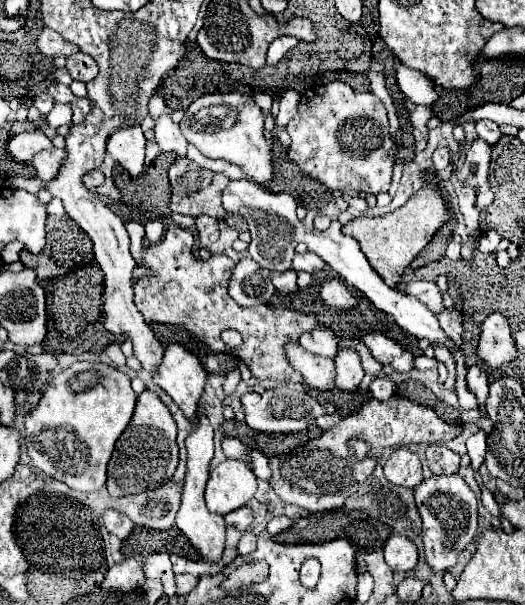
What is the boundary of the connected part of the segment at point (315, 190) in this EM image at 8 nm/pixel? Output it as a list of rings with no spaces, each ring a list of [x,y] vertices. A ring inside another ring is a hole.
[[[281,146],[273,148],[273,186],[269,186],[271,192],[287,192],[293,194],[299,200],[299,206],[307,210],[321,210],[329,200],[329,190],[313,180],[311,176],[303,174],[301,168],[297,168],[285,154]]]

